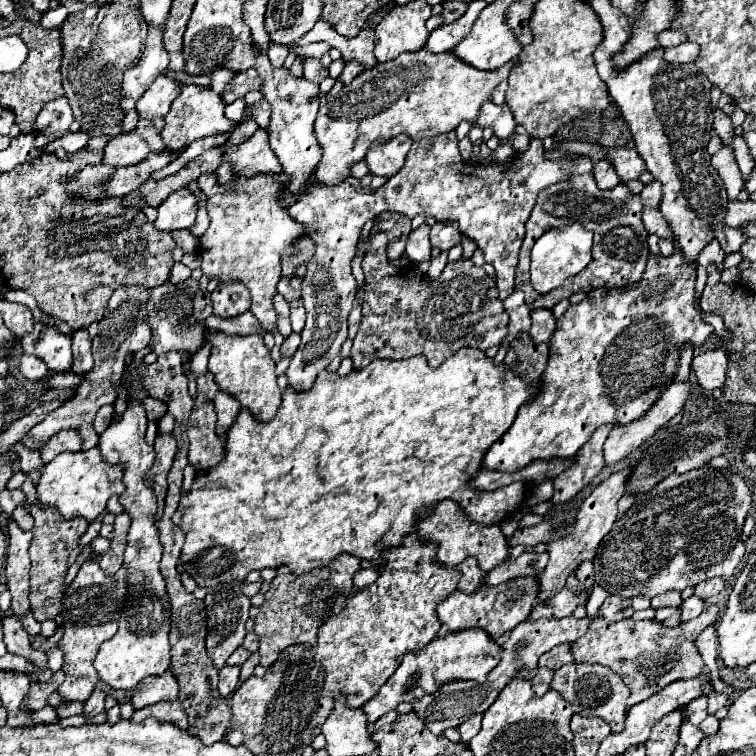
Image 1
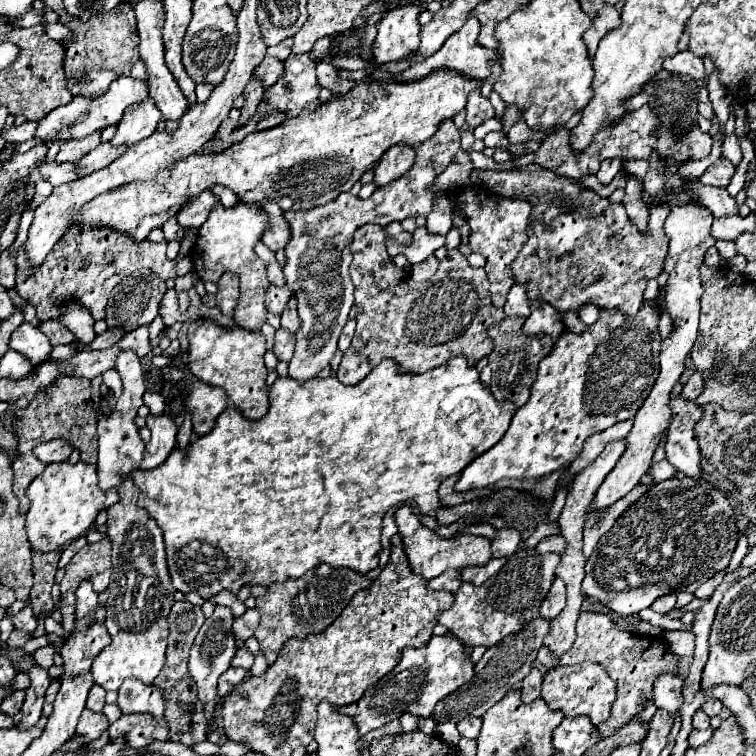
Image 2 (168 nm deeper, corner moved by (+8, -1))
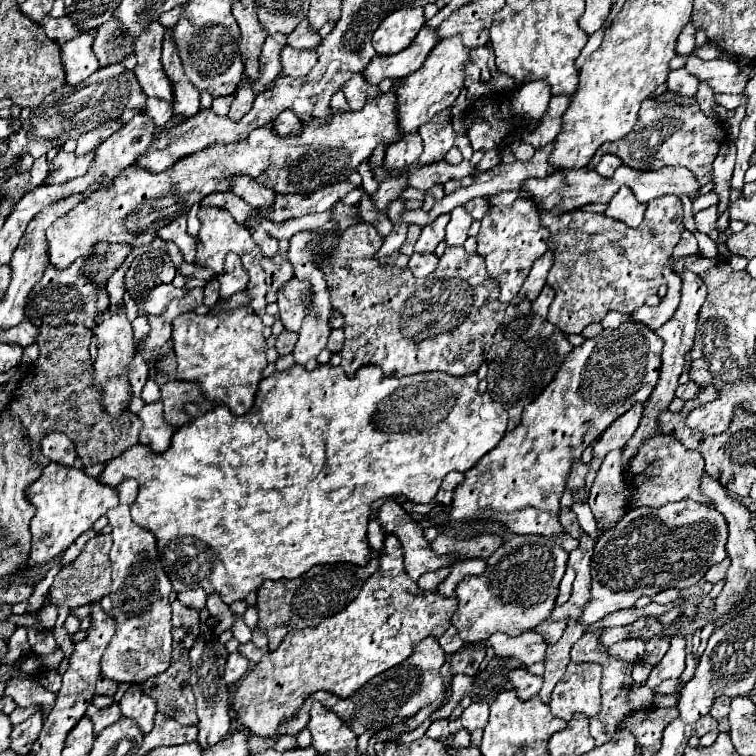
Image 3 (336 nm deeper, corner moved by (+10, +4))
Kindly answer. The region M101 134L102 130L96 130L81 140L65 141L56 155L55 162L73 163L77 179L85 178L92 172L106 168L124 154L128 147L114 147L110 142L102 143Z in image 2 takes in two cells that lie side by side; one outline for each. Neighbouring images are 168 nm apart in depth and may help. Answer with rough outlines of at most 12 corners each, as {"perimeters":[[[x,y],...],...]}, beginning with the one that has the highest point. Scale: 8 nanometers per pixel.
{"perimeters":[[[102,130],[65,141],[55,162],[73,164],[102,143]],[[100,143],[74,164],[77,179],[106,168],[128,147]]]}

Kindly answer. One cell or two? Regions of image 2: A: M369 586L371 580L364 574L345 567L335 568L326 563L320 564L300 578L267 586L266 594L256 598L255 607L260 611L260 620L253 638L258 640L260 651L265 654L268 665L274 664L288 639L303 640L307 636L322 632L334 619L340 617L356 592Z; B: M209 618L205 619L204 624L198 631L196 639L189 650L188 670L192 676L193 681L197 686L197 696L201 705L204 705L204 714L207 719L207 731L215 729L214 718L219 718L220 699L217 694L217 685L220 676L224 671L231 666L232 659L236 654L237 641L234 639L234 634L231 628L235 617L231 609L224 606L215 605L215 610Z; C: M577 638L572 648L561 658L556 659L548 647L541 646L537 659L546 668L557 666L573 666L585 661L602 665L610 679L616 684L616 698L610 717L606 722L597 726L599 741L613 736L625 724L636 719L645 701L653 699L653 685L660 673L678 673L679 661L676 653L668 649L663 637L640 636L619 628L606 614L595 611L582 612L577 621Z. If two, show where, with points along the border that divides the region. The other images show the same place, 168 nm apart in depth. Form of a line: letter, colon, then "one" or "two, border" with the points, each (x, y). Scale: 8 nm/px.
A: one
B: one
C: one

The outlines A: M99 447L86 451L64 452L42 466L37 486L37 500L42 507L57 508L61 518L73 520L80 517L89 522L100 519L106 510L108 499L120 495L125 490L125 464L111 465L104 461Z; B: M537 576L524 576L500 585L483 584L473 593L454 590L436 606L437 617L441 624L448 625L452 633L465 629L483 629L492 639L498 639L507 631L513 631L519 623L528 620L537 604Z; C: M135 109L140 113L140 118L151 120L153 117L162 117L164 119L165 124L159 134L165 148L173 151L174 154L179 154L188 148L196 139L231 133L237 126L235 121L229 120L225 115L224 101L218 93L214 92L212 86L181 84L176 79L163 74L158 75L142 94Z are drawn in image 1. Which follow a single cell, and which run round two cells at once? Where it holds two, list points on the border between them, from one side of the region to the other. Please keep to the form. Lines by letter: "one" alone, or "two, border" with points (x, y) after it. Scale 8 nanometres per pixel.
A: one
B: one
C: two, border (181, 84), (179, 92), (171, 101), (166, 114), (162, 117)

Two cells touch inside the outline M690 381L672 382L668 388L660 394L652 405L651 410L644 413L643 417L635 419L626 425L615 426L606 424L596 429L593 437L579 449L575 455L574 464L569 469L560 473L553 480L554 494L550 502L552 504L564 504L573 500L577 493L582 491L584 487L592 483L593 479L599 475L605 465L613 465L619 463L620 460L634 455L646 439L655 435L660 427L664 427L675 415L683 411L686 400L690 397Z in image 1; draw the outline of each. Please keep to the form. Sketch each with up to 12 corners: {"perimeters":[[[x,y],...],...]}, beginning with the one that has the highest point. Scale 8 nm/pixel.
{"perimeters":[[[690,381],[672,382],[651,410],[614,426],[604,442],[605,465],[634,455],[683,411]],[[615,425],[596,429],[574,464],[553,480],[552,504],[564,504],[605,466],[604,442]]]}

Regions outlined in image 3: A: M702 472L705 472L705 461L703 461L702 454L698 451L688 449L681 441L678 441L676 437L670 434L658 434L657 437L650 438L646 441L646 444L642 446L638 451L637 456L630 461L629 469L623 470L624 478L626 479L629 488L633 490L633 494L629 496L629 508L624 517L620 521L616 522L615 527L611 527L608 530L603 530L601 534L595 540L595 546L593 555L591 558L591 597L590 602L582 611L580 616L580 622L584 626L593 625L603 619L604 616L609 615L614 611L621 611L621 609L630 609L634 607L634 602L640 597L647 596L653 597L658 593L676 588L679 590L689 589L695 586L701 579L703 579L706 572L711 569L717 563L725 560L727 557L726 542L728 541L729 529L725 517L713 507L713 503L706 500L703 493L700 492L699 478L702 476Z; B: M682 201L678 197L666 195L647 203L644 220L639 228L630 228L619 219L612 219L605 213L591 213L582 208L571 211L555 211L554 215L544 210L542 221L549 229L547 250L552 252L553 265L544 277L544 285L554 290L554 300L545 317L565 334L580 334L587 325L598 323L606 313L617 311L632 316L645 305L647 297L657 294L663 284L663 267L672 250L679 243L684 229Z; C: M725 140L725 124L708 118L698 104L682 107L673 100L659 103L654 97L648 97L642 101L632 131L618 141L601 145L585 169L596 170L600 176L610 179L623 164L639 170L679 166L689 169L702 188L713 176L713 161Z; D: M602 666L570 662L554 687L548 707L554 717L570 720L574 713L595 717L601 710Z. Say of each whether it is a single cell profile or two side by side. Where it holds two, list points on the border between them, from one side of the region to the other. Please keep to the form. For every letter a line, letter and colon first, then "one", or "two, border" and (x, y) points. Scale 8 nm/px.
A: two, border (712, 505), (686, 497), (668, 501), (661, 506), (641, 505), (629, 508)
B: one
C: two, border (623, 163), (615, 154), (606, 153), (599, 159), (595, 169)
D: one

